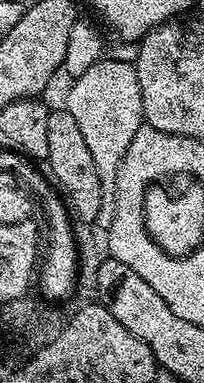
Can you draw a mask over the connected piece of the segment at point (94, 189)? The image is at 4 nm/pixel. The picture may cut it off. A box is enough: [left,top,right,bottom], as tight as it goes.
[45,108,103,224]

